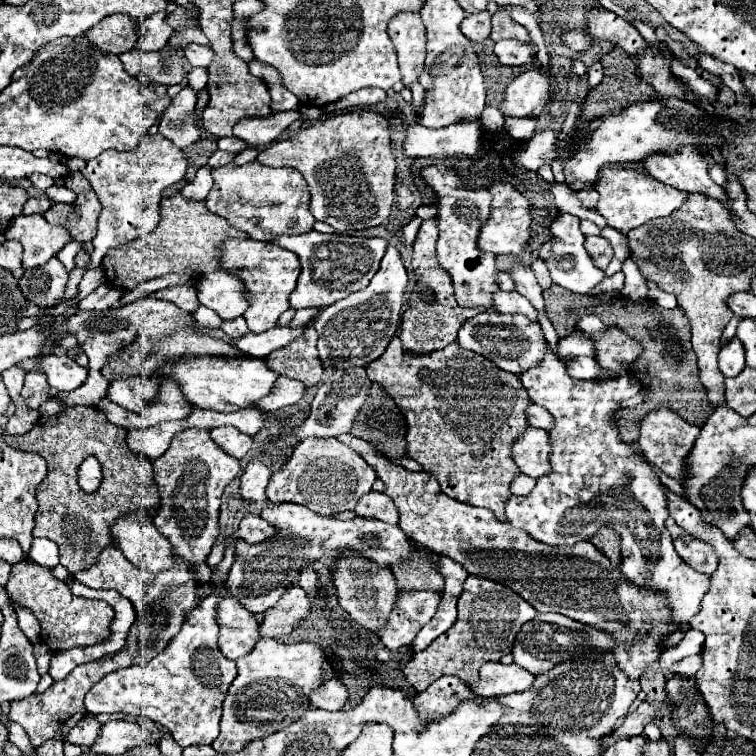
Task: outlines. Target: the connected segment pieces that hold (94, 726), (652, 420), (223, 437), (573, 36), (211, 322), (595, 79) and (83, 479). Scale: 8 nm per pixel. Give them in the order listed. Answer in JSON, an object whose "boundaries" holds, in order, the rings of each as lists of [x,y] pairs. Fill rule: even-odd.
{"boundaries":[[[[81,719],[67,735],[65,741],[73,743],[73,745],[81,745],[81,747],[91,747],[91,743],[95,743],[99,735],[99,723],[93,719]]],[[[657,409],[651,411],[643,421],[641,421],[641,435],[639,435],[639,445],[649,459],[651,465],[659,467],[667,477],[677,479],[683,483],[687,479],[687,455],[691,453],[691,447],[695,445],[695,439],[699,437],[701,427],[687,423],[681,419],[675,411],[671,409]]],[[[217,427],[211,429],[211,439],[231,457],[243,459],[253,445],[253,437],[237,431],[235,427]]],[[[577,29],[567,31],[567,33],[563,35],[563,41],[565,41],[565,43],[571,47],[571,51],[575,51],[575,53],[581,53],[581,51],[587,51],[587,49],[589,49],[587,37],[585,37],[581,31],[577,31]]],[[[202,304],[199,305],[192,315],[200,325],[203,325],[203,327],[221,327],[219,315],[215,315],[215,311]]],[[[593,61],[593,65],[591,65],[589,71],[587,71],[587,77],[589,77],[589,85],[591,85],[591,87],[599,85],[599,81],[603,79],[603,67],[601,67],[600,61]]],[[[87,457],[79,467],[79,485],[85,491],[97,491],[101,485],[101,467],[95,457]]]]}

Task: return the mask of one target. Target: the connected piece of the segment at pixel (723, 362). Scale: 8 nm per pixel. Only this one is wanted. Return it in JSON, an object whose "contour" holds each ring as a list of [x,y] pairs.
{"contour":[[[731,339],[719,351],[719,369],[725,377],[735,377],[745,367],[745,347],[739,339]]]}

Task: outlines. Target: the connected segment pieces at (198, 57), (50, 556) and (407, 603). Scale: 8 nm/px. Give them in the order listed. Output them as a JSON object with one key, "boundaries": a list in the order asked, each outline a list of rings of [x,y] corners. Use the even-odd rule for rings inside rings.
{"boundaries":[[[[191,43],[191,45],[185,47],[185,57],[187,57],[187,61],[189,61],[193,67],[209,67],[209,63],[211,63],[213,57],[215,57],[215,53],[211,51],[211,47]]],[[[33,539],[29,557],[33,563],[37,565],[45,565],[45,567],[55,567],[59,563],[59,551],[57,545],[49,539]]],[[[399,591],[395,609],[391,611],[387,625],[379,631],[379,637],[381,637],[383,645],[387,649],[391,649],[391,651],[395,651],[399,647],[411,645],[413,639],[415,639],[415,635],[417,635],[417,631],[423,625],[427,625],[431,621],[431,617],[435,615],[439,601],[441,601],[441,595],[439,593],[433,593],[433,591]]]]}

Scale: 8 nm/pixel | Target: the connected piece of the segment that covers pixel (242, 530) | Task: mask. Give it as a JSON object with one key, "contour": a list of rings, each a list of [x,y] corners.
{"contour":[[[247,515],[241,519],[237,535],[249,543],[261,543],[273,535],[273,527],[267,521],[263,521],[259,515]]]}

